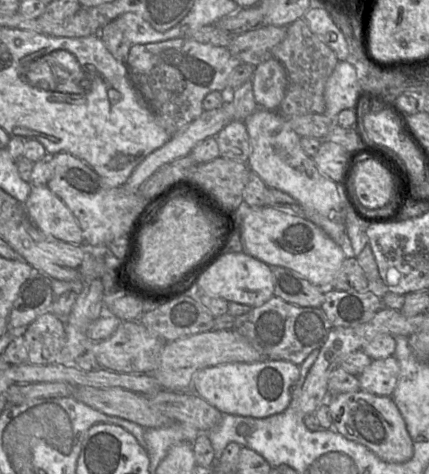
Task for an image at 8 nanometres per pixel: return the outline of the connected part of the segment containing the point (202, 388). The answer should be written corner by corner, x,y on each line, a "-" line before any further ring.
284,360
224,363
197,371
192,378
192,391
222,414
266,418
288,407
299,376
299,366

